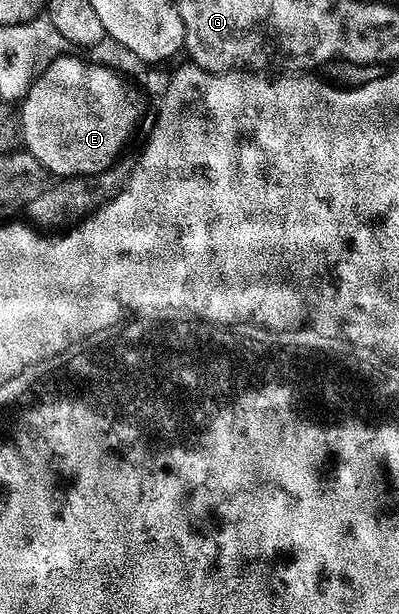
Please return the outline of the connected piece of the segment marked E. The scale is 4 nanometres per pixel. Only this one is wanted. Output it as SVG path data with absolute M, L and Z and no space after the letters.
M62 63L57 67L50 67L46 76L40 76L31 82L17 106L18 136L21 138L22 148L46 169L48 174L55 176L56 173L56 178L59 179L91 177L94 169L102 169L107 165L115 153L118 153L123 141L126 141L126 134L134 128L137 116L136 100L128 90L127 82L119 81L114 70L94 63Z

